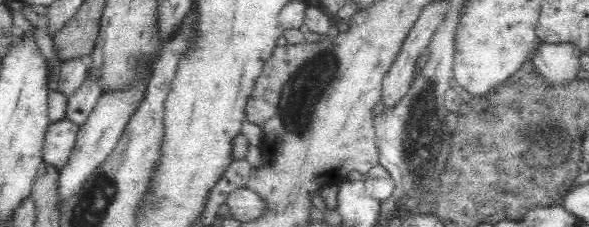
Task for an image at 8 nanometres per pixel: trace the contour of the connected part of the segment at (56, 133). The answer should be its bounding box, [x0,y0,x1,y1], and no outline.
[43,119,80,168]

